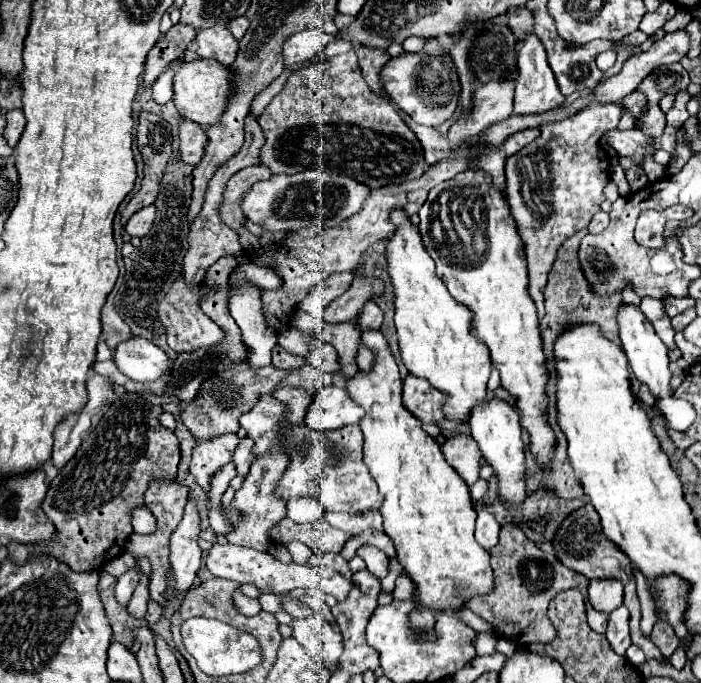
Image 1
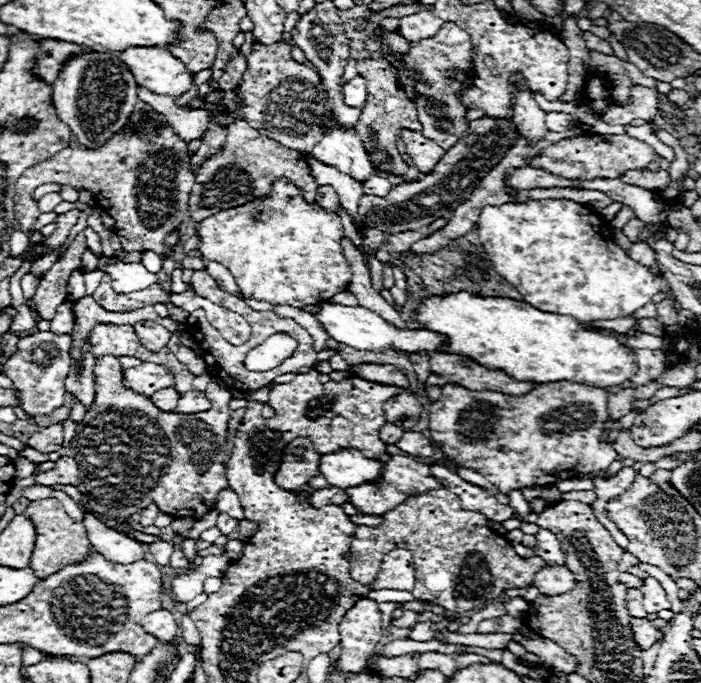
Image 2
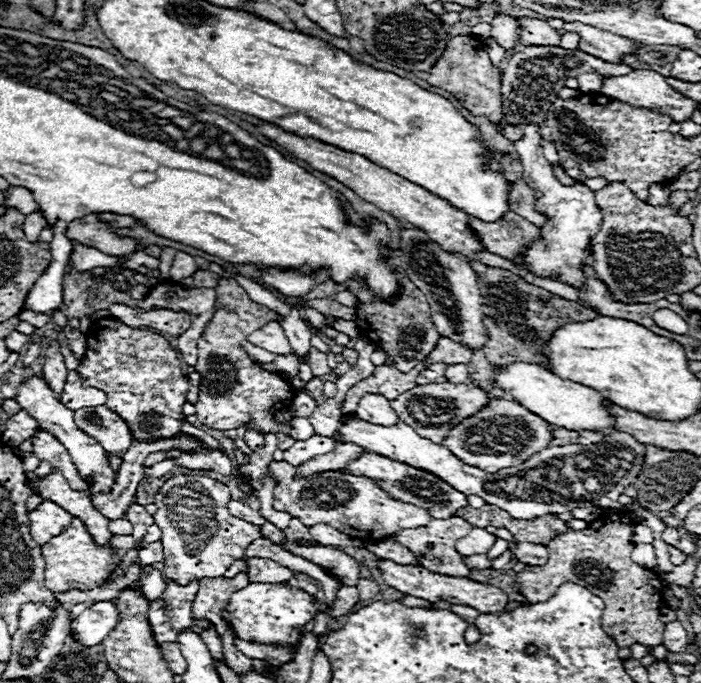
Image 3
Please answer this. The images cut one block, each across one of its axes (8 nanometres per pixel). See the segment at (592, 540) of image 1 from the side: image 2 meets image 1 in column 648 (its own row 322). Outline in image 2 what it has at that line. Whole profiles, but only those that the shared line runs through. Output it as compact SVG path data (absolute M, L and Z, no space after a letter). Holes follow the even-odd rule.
M642 318L638 324L638 330L642 330L644 334L654 334L654 336L664 334L664 326L656 318Z

